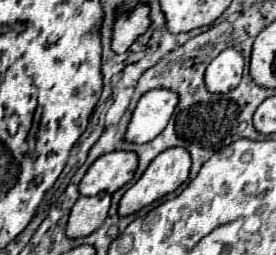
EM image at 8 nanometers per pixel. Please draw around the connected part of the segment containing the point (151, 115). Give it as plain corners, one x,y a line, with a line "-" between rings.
169,89
147,91
139,99
139,103
131,115
131,121
125,131
125,141
129,141
129,143
153,141
169,123
171,115
175,111
177,99
179,99
177,93
173,93

